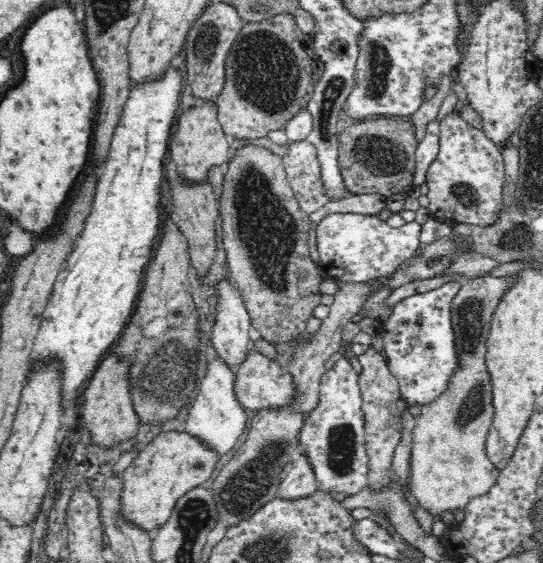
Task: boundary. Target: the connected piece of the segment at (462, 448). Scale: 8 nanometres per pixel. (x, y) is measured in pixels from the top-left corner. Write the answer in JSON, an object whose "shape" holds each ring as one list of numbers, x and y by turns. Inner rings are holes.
{"shape":[[481,276,466,281,452,297,450,318,458,369,448,375,446,389,430,403,421,405,422,413,414,418,409,488,417,503,435,518,434,536,440,536,448,528,440,520,444,511,464,509,472,497,488,493,499,475,486,453,487,435,495,413,492,378,486,365,486,343,491,319,508,285,509,279,505,277]]}

